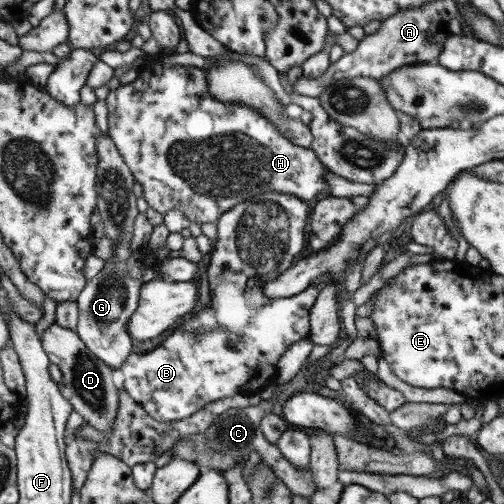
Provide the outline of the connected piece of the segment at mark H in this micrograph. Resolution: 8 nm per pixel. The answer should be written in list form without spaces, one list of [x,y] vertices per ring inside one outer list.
[[[145,58],[132,83],[112,89],[107,97],[108,132],[123,160],[131,167],[148,206],[163,214],[181,210],[197,225],[217,224],[222,216],[245,200],[267,191],[299,196],[302,201],[327,190],[325,167],[309,147],[293,144],[257,107],[237,101],[225,103],[211,95],[209,72],[196,66]]]

